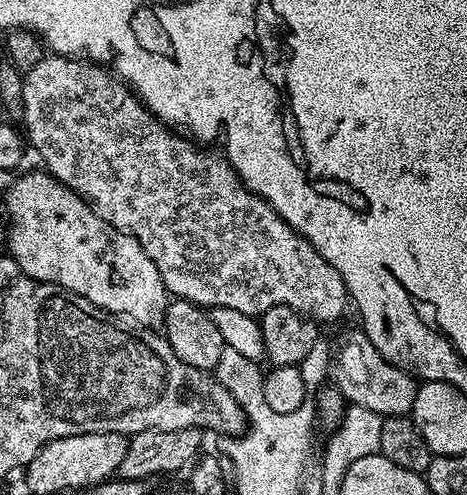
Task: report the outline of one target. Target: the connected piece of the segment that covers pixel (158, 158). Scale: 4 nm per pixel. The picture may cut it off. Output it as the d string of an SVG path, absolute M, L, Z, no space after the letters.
M44 56L32 69L25 71L22 83L24 84L24 112L21 121L24 125L24 134L29 145L42 157L41 165L56 180L60 180L68 188L72 188L85 198L94 211L108 224L112 224L122 234L131 234L148 252L148 260L160 268L160 276L164 280L167 291L174 298L183 298L189 302L195 302L203 308L234 308L240 313L261 316L268 312L273 306L287 306L297 310L299 314L305 314L319 324L334 322L342 313L348 310L348 295L346 285L332 268L324 256L316 252L316 248L310 246L310 242L303 238L297 230L291 228L283 218L270 206L266 199L254 194L240 180L240 176L230 167L230 162L221 153L205 154L189 137L179 136L166 123L154 117L142 104L142 99L130 89L129 85L123 84L109 69L98 64L87 64L85 61L76 58L64 58L61 56Z

